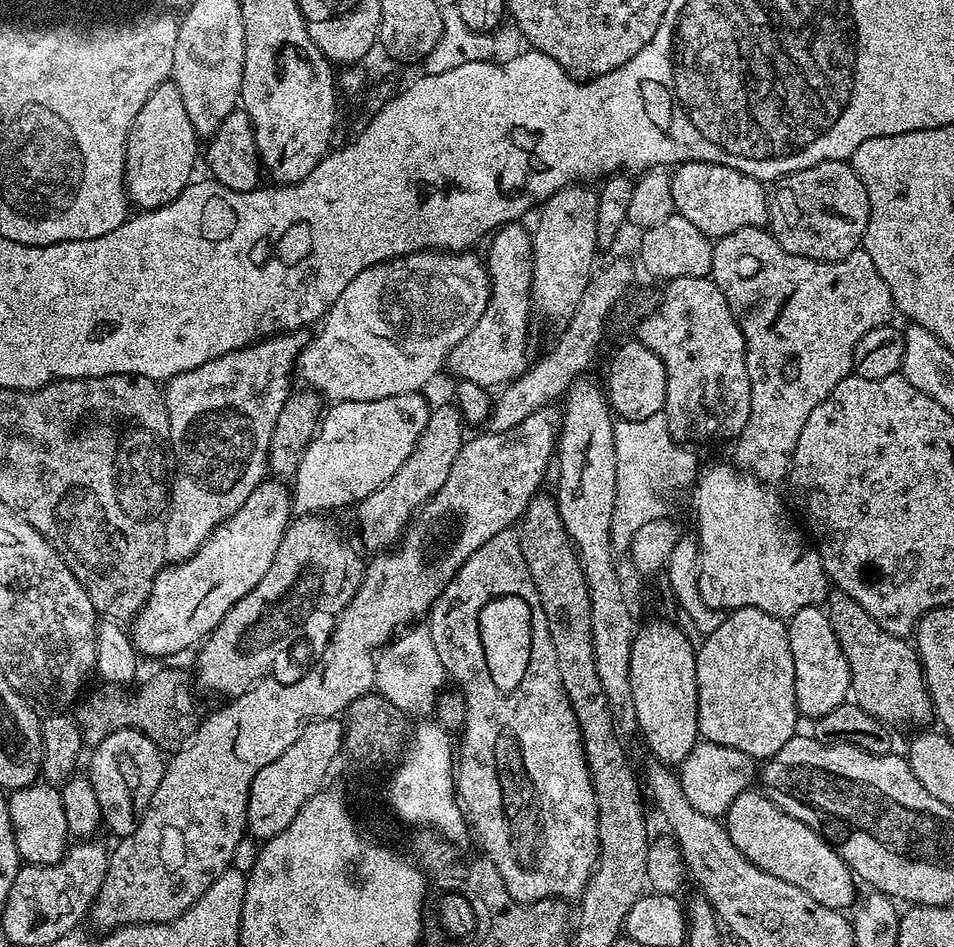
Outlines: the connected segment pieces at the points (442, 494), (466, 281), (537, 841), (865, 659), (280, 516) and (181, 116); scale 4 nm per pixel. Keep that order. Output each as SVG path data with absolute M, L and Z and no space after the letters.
M556 406L539 408L534 414L530 414L530 418L518 422L518 426L514 426L510 430L502 430L501 432L485 431L483 433L484 436L476 436L473 440L472 437L465 439L463 446L458 450L458 458L454 458L454 466L450 466L450 475L446 477L446 482L442 482L442 490L438 490L433 494L422 505L419 512L413 516L412 521L408 523L406 535L402 540L402 544L405 544L404 552L393 551L391 554L378 554L369 562L368 569L364 572L364 577L358 580L352 601L344 607L342 614L336 620L336 628L332 631L332 637L328 639L328 645L324 647L323 652L315 657L316 665L305 676L298 677L293 684L283 684L280 680L272 680L273 678L257 680L256 685L250 690L246 690L241 696L231 697L227 702L221 703L224 704L221 708L214 709L209 716L207 713L201 719L200 725L194 730L191 738L180 749L171 753L170 759L165 763L162 782L158 782L158 790L154 790L154 798L150 802L148 811L141 818L138 830L134 830L134 834L123 837L117 843L120 845L116 849L114 847L111 849L108 857L106 878L102 878L102 890L98 890L96 901L92 903L90 909L90 920L93 920L100 927L100 930L115 930L124 928L127 924L161 924L162 922L170 922L174 918L181 916L186 910L190 910L190 906L194 902L198 902L198 898L202 898L202 894L206 894L206 890L216 881L218 874L222 874L227 868L233 867L235 860L232 859L235 858L236 851L239 850L244 836L246 837L246 829L248 827L248 791L254 782L254 774L258 774L258 770L262 770L262 766L270 766L270 762L274 762L274 758L282 755L295 742L298 734L302 734L302 730L307 724L315 720L330 720L339 717L355 700L362 698L367 692L373 691L376 683L375 672L378 650L384 648L401 630L423 621L431 613L437 598L444 593L446 586L458 574L458 570L466 562L466 558L470 558L470 554L474 554L474 550L478 550L478 546L486 546L486 542L493 538L494 534L513 527L523 517L526 506L532 500L532 497L541 491L540 483L543 482L544 475L548 472L548 463L553 463L554 453L557 451L561 415L561 409Z
M425 250L423 252L412 252L408 256L396 256L393 260L386 260L383 264L375 264L366 270L362 270L362 274L358 274L358 278L354 278L354 282L350 282L350 286L346 286L346 290L342 290L342 294L338 294L338 302L334 302L334 306L330 306L330 310L325 314L322 323L319 325L320 333L313 335L309 339L308 344L300 351L298 357L298 376L305 380L309 389L320 393L325 401L335 402L345 400L346 402L370 402L378 398L390 398L398 394L406 394L407 392L420 392L424 387L439 374L440 368L445 367L450 350L454 350L454 346L458 346L458 342L462 342L462 338L466 338L466 334L470 334L470 330L474 330L478 318L482 318L482 310L486 310L488 301L492 298L492 277L488 274L488 269L475 256L475 251L465 250L455 254L441 254L436 250Z
M532 594L524 598L514 598L512 608L504 608L504 603L496 604L496 608L484 608L484 620L480 623L484 635L484 648L488 652L488 664L492 664L492 676L496 676L496 684L504 688L504 704L488 704L485 696L472 694L464 702L464 722L458 736L458 759L454 764L456 777L456 795L466 813L466 819L471 831L476 832L480 844L484 847L483 855L502 874L506 882L506 890L520 904L534 904L539 900L563 900L565 902L579 901L586 886L596 869L596 859L600 857L600 839L598 838L598 806L596 805L596 791L592 785L592 775L588 771L588 759L584 756L584 746L580 738L580 727L576 715L572 713L572 706L564 695L564 688L560 685L558 662L554 654L554 642L550 638L548 619L542 610L540 597Z
M839 590L829 591L826 611L848 663L852 683L850 696L857 706L889 726L927 725L924 723L934 716L932 696L928 693L924 667L920 665L920 653L915 647L905 637L882 630L882 626L878 626L878 622L874 622L874 618L870 618L870 614L866 614L866 610L862 610L862 606L850 598L850 594Z
M266 478L191 558L161 568L147 602L130 621L130 635L137 653L141 657L176 656L187 648L195 649L226 618L230 606L262 582L262 574L270 570L270 562L278 554L291 518L289 487L283 481Z
M171 82L159 84L146 98L146 106L138 110L126 142L124 158L124 191L137 209L161 208L166 206L193 179L192 167L196 164L198 137L186 114L182 94Z

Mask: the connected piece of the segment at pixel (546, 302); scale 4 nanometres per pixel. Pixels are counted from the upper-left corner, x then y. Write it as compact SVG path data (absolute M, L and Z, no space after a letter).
M583 183L572 184L558 190L548 200L539 205L540 217L536 229L531 229L532 238L532 307L548 320L567 322L574 314L586 286L594 279L596 264L596 239L601 239L598 230L598 195Z

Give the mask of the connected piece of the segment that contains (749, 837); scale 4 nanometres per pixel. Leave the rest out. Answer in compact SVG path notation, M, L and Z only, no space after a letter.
M763 791L738 794L726 813L726 827L730 842L754 866L766 870L766 874L774 874L774 878L782 878L782 882L790 882L790 886L798 886L798 890L806 890L814 902L837 910L851 909L857 903L857 881L844 859L817 832L810 830L806 822L787 816Z

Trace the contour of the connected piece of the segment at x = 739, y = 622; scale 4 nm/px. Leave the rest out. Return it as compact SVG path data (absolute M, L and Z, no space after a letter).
M734 608L723 617L721 625L713 633L705 635L702 643L696 648L696 681L698 682L698 726L700 736L705 740L714 742L718 746L728 746L734 750L742 750L742 754L750 754L752 759L763 762L769 756L778 754L786 742L797 735L796 720L796 691L794 690L794 654L790 654L790 638L788 637L788 625L779 616L771 616L757 608Z

